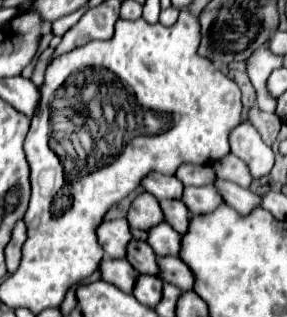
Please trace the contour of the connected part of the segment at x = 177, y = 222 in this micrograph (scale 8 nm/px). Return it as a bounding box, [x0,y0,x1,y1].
[159,200,189,234]

